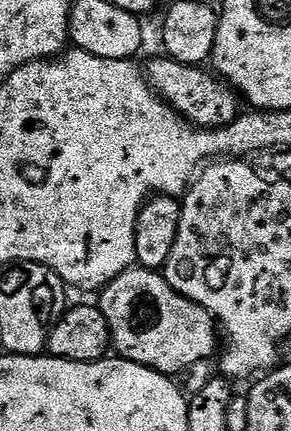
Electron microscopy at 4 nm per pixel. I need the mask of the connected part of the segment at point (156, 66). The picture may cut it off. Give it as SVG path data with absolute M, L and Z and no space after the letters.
M160 56L145 66L145 73L155 93L175 109L184 120L192 122L194 126L200 128L227 126L241 113L240 95L222 78L203 66L186 66L166 56Z

